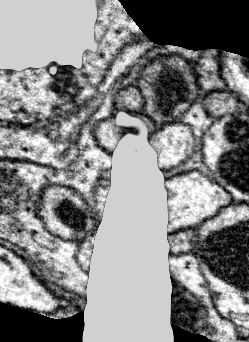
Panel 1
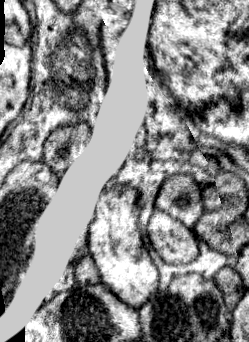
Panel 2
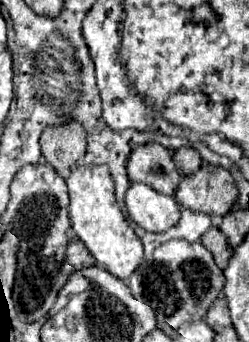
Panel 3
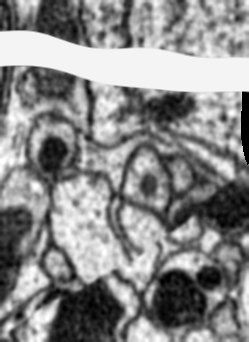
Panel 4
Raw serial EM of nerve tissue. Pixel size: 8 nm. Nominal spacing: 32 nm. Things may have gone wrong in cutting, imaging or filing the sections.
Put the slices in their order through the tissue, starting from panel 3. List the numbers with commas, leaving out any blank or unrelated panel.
3, 2, 1, 4

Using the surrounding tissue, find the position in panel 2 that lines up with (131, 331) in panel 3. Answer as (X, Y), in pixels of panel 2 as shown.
(107, 336)

